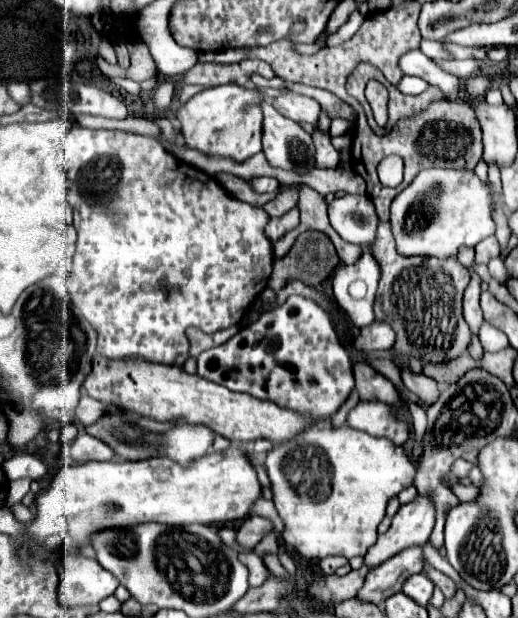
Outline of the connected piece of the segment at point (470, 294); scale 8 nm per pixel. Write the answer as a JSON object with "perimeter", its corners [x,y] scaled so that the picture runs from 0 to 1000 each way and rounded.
{"perimeter":[[[907,434],[907,460],[896,472],[896,515],[911,534],[911,540],[923,540],[931,528],[931,502],[927,502],[927,450],[923,443]]]}

